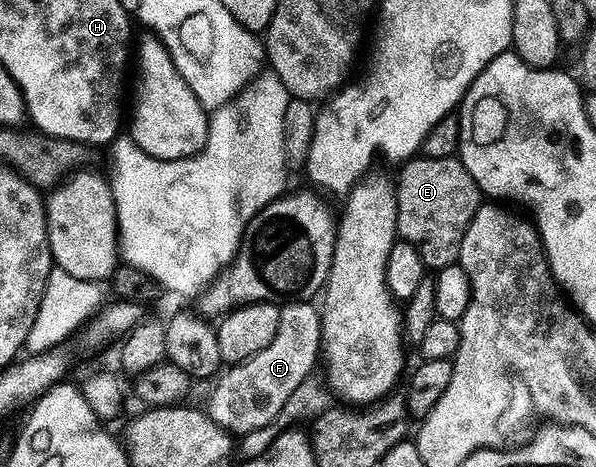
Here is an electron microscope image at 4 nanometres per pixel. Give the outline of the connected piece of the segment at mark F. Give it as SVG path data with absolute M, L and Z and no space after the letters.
M312 300L282 304L275 339L271 339L271 343L258 353L250 353L245 361L230 364L212 382L207 412L215 424L233 435L244 435L274 424L295 387L311 377L313 364L319 361L321 314L318 306L313 304Z

